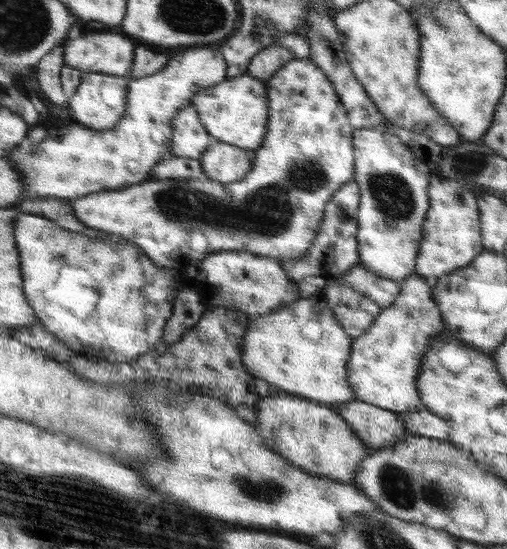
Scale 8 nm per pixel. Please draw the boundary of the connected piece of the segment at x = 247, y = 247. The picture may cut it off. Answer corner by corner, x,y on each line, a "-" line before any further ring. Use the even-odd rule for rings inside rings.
311,58
287,61
265,81
268,87
269,118
267,134
261,148
255,150
253,168
241,180
221,183
219,190
193,189
193,179
163,179
142,181
122,189
91,193
71,200
75,216
85,226
124,237
137,243
145,255
159,268
185,268
183,244
187,228
203,230
209,252
251,252
278,260
297,260
309,252
319,226
325,218
325,206
345,183
353,180
354,128
349,122
341,99
330,80

